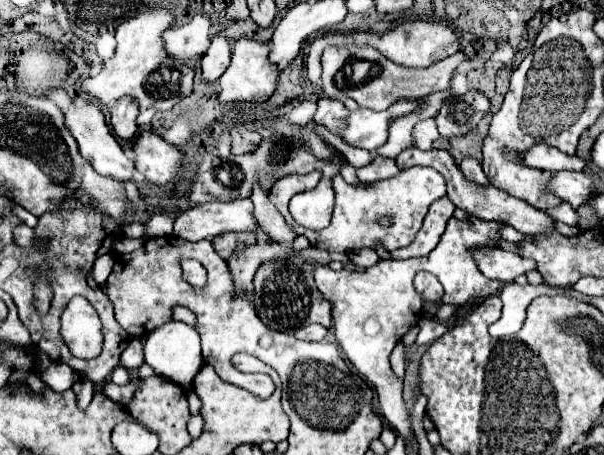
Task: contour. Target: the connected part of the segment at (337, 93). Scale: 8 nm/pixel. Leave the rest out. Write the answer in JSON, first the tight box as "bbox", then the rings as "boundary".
{"bbox":[321,46,467,110],"boundary":[[[329,46],[325,48],[321,56],[323,64],[323,76],[321,76],[321,86],[323,86],[323,96],[345,100],[353,98],[357,100],[359,106],[371,108],[371,110],[385,110],[393,100],[407,100],[407,98],[423,98],[441,90],[449,88],[451,76],[459,68],[461,62],[467,62],[465,52],[457,52],[429,68],[405,68],[399,64],[393,64],[381,52],[377,52],[373,46]]]}

